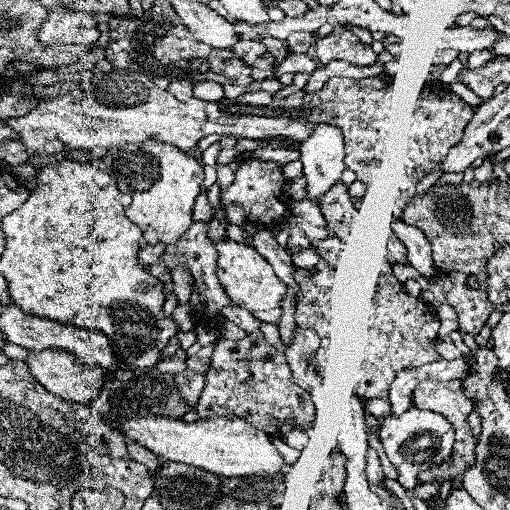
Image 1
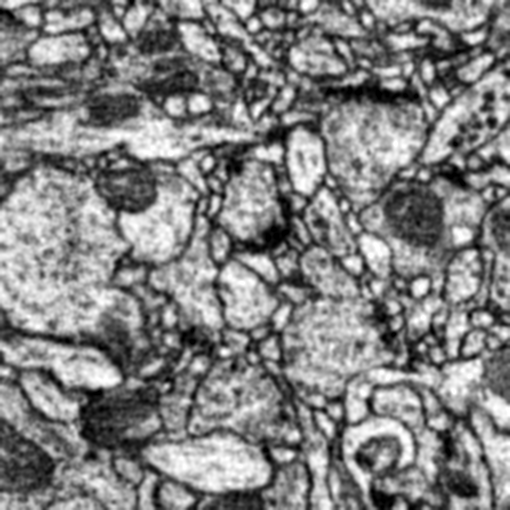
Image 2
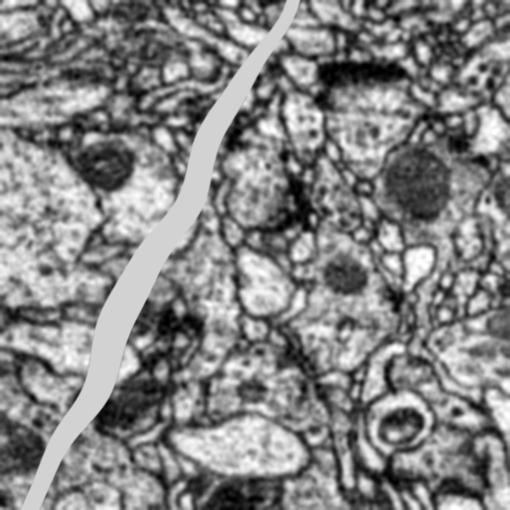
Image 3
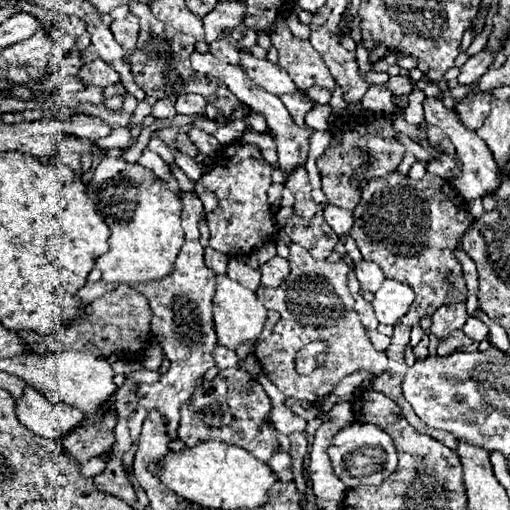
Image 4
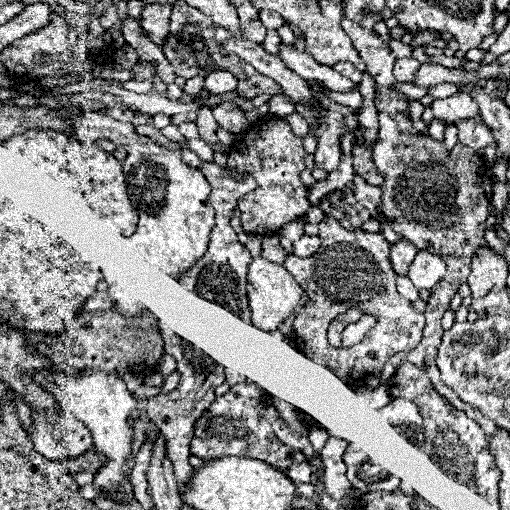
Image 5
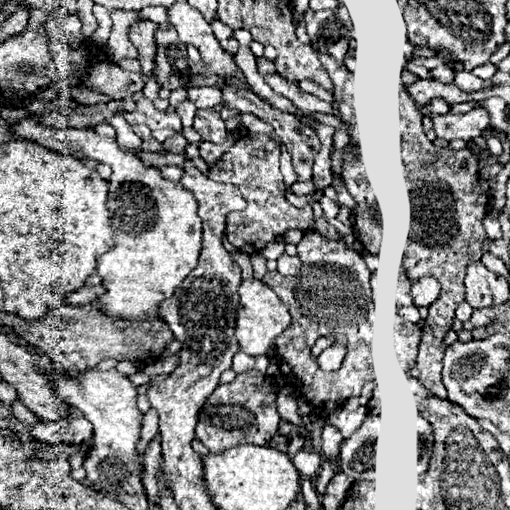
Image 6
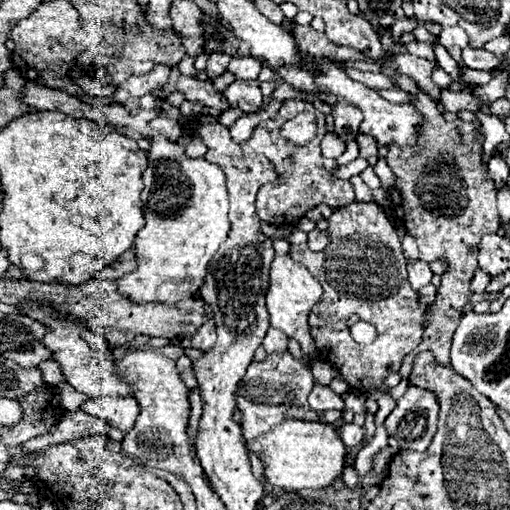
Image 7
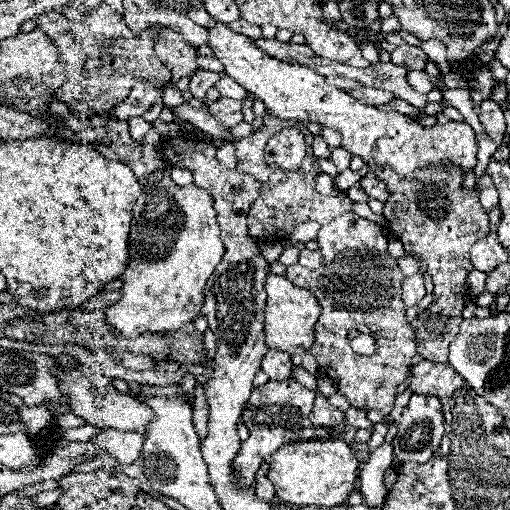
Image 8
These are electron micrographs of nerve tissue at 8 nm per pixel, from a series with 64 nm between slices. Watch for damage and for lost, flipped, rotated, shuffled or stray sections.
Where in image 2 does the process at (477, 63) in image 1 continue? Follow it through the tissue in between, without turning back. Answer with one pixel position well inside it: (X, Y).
(429, 73)

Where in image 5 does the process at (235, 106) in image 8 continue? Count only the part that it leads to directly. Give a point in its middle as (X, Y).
(227, 115)

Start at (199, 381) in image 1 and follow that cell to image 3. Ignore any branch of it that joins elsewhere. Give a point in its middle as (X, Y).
(188, 401)

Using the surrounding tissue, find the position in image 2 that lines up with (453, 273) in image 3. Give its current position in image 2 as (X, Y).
(450, 308)

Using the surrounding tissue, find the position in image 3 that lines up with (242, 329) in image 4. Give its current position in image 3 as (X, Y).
(275, 305)

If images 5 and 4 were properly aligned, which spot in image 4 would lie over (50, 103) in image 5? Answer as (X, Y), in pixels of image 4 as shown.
(25, 118)

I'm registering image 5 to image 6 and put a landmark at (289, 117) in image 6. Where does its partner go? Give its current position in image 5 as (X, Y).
(319, 100)

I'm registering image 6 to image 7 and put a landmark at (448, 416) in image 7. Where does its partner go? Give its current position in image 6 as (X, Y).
(446, 440)

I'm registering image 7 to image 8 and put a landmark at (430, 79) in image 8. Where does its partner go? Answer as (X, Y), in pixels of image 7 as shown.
(448, 70)

